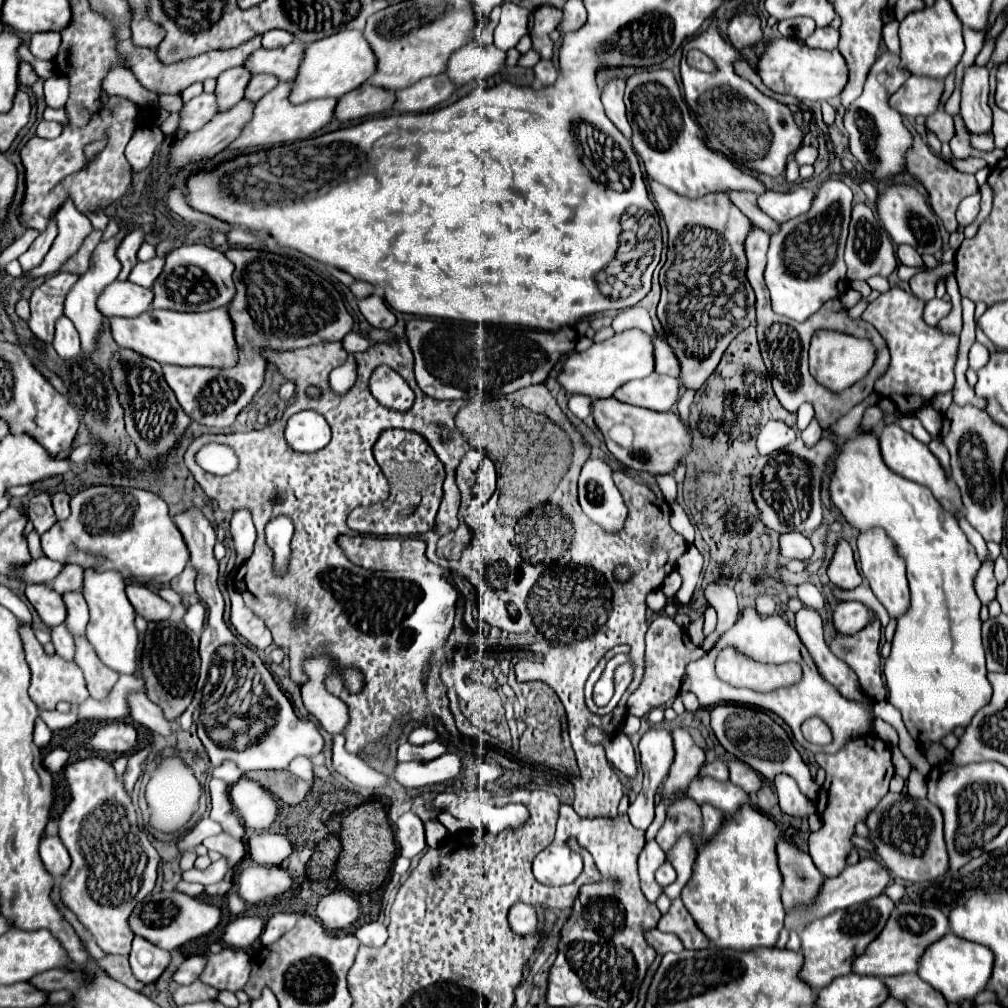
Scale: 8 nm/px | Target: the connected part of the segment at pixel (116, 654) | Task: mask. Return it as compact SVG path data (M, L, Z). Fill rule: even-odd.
M86 570L84 576L84 598L90 608L90 622L86 628L88 642L94 646L98 658L118 674L136 674L140 668L140 658L138 658L138 642L140 634L134 626L136 612L132 604L128 602L124 594L126 582L120 572L108 570L108 572L96 572L96 570Z

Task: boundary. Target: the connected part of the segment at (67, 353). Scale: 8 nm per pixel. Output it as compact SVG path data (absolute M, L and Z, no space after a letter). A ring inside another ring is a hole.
M62 316L56 322L56 336L52 346L62 360L72 360L80 352L80 340L76 336L76 328L72 328L72 322L66 316Z

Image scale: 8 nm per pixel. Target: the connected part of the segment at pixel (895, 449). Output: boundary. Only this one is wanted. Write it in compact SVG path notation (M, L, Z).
M896 422L882 426L882 430L878 432L878 442L880 442L880 452L882 452L882 458L884 458L884 464L886 464L892 472L896 472L896 474L900 474L902 478L908 478L908 480L912 480L912 482L916 482L916 484L928 486L928 488L932 490L932 494L940 500L940 504L942 504L946 510L950 510L952 514L956 514L956 510L962 508L962 504L960 504L960 492L958 492L956 484L946 478L946 474L944 474L940 462L938 462L936 456L928 450L928 446L920 444L912 434L904 432Z

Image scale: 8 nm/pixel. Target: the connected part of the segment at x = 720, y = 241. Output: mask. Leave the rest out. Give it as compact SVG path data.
M648 180L648 184L668 226L668 262L660 276L662 298L658 318L668 332L666 342L682 364L684 386L700 388L720 364L730 342L756 322L756 304L746 278L748 260L744 250L752 222L732 204L728 194L716 192L690 200L658 182Z

